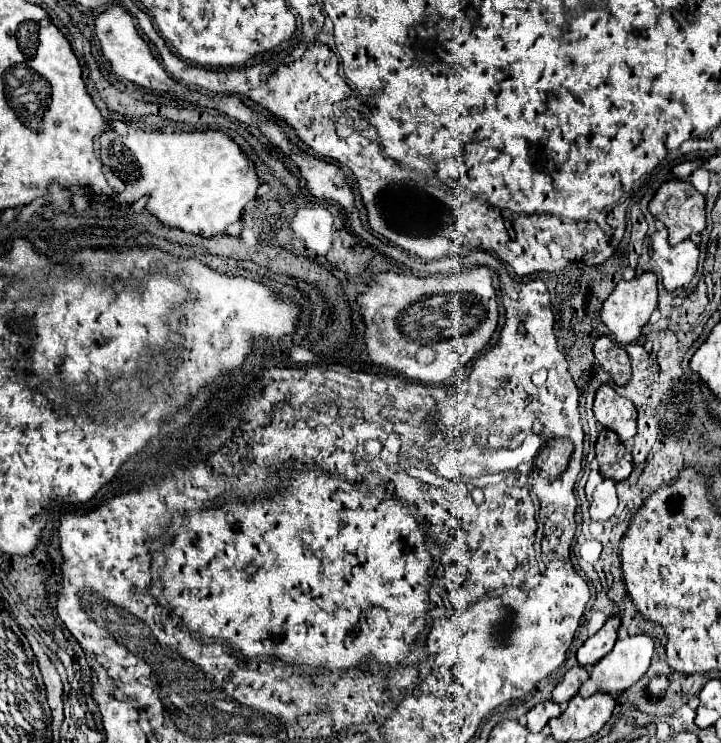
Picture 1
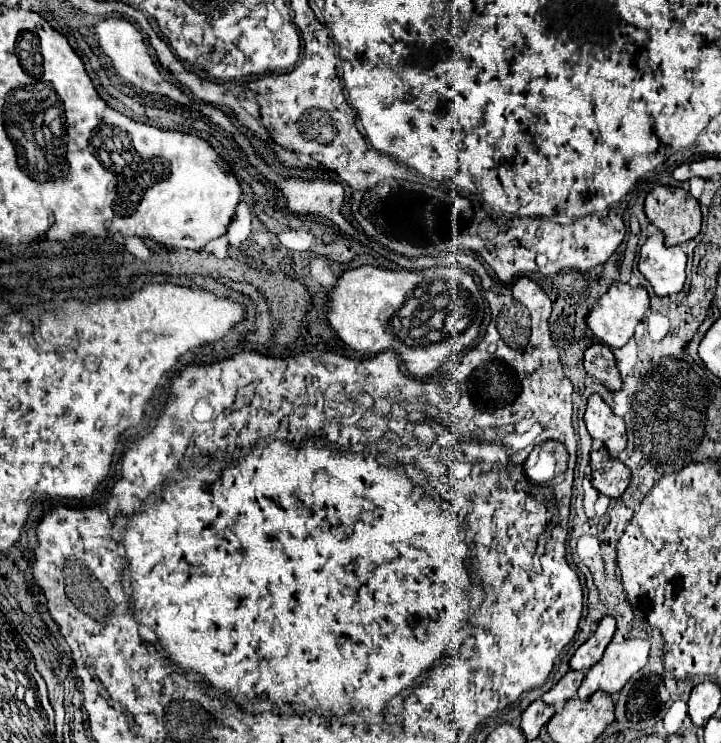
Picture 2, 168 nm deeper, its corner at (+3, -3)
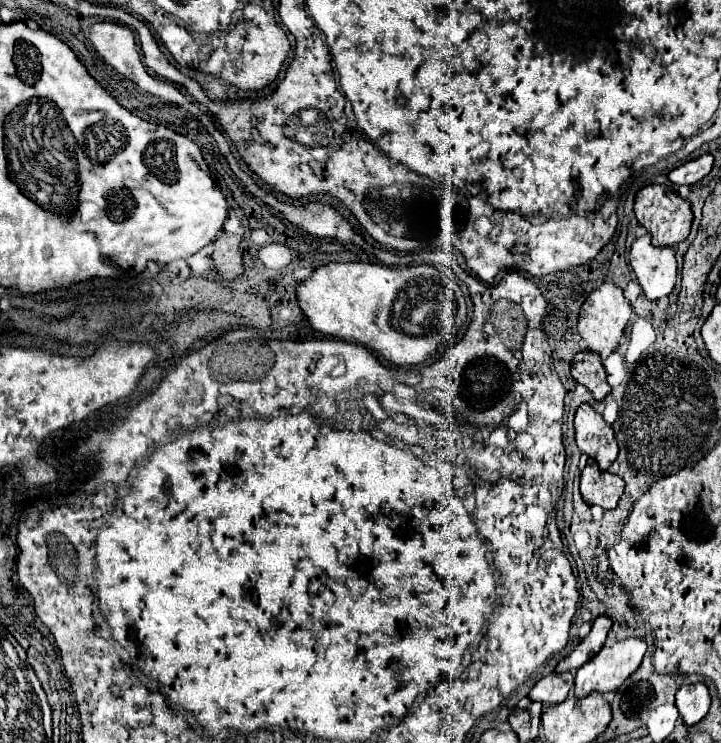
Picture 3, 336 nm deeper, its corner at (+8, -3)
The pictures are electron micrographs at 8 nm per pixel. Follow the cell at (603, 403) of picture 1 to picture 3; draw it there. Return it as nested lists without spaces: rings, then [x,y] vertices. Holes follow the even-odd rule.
[[[581,404],[577,408],[575,440],[581,452],[591,456],[601,470],[607,470],[617,458],[617,440],[613,428],[589,404]]]

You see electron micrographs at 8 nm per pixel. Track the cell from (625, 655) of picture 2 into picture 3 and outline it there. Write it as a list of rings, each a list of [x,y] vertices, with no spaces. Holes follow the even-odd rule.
[[[625,638],[605,644],[597,656],[583,664],[575,674],[575,696],[583,698],[591,692],[613,692],[629,678],[643,660],[645,640]]]

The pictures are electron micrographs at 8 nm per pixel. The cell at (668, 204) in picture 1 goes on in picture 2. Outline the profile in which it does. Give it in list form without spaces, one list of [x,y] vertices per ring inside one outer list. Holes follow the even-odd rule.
[[[658,186],[648,192],[644,202],[648,220],[664,232],[664,244],[688,242],[700,232],[700,204],[684,188]]]

